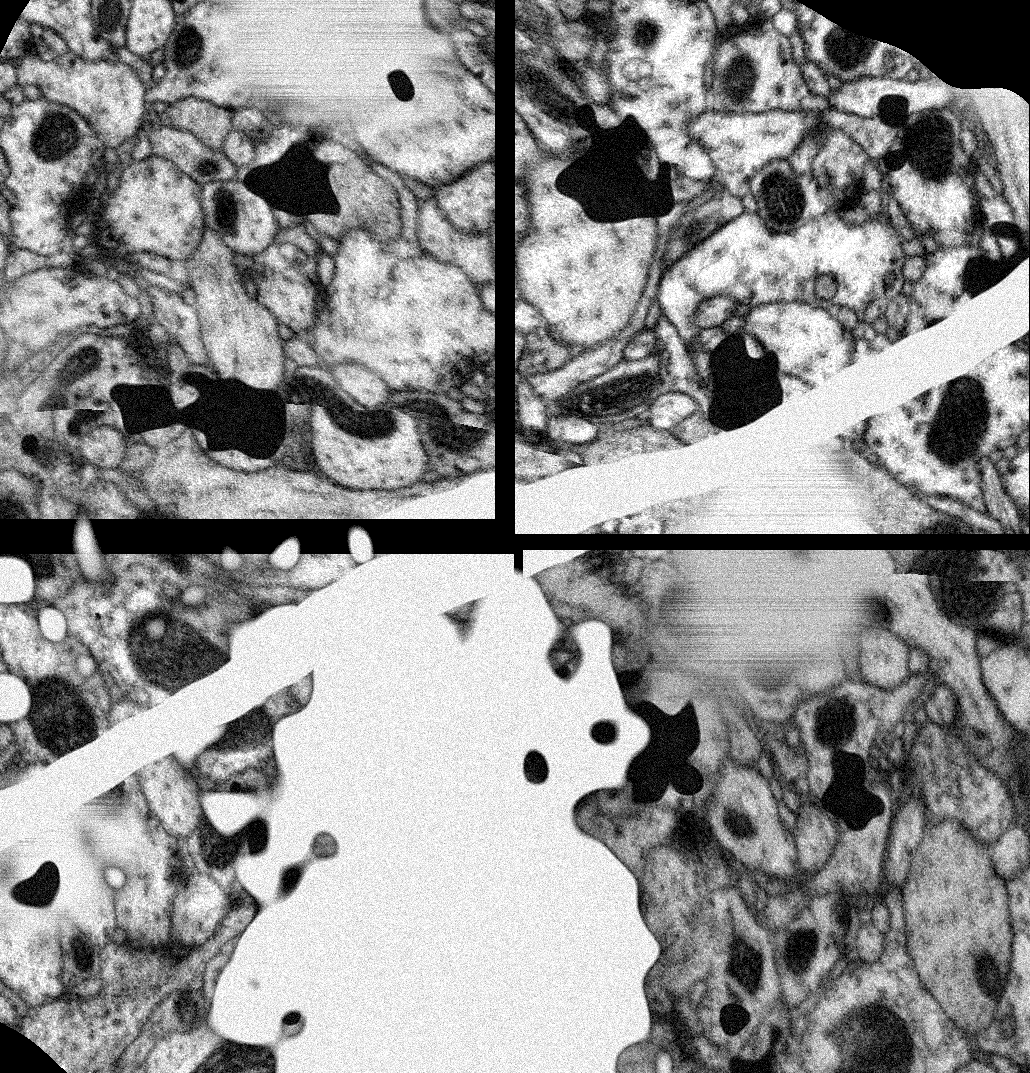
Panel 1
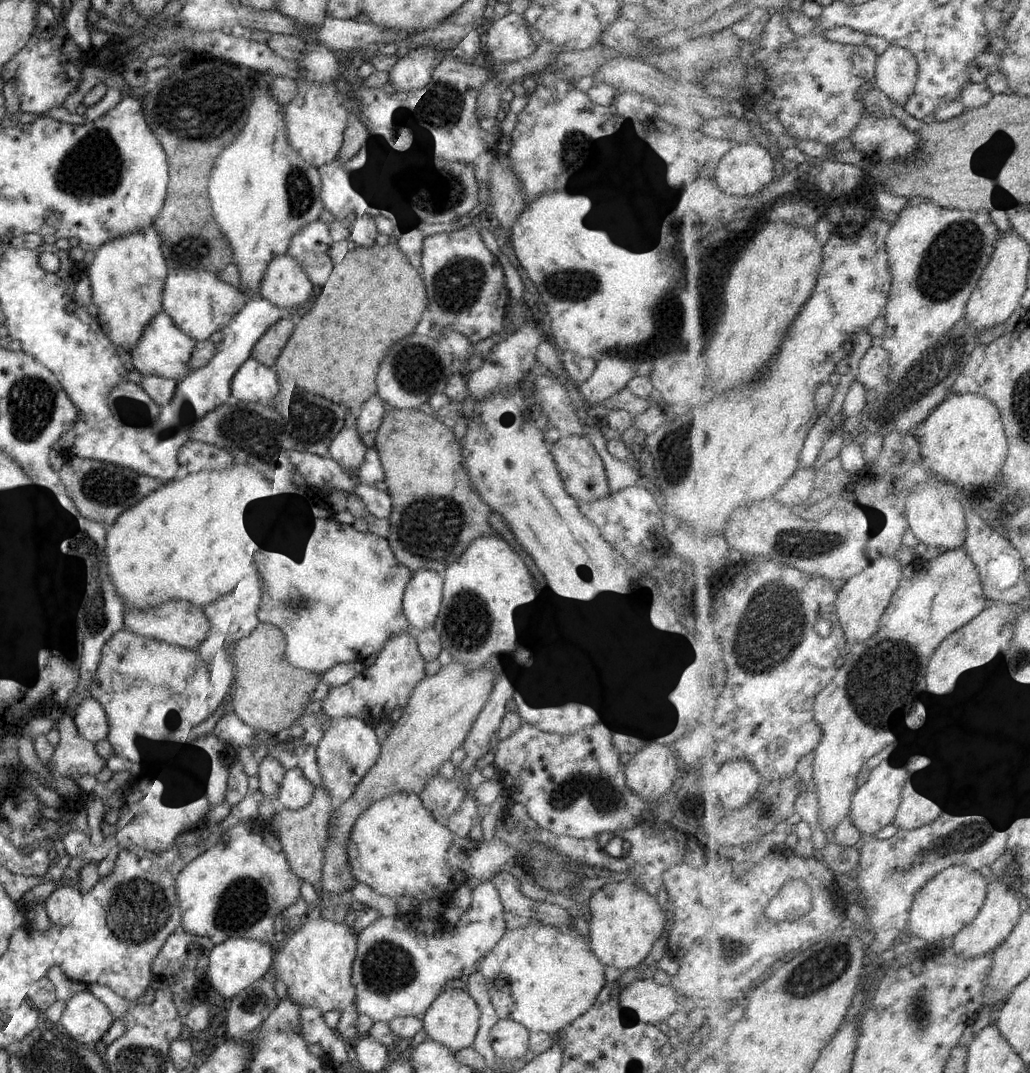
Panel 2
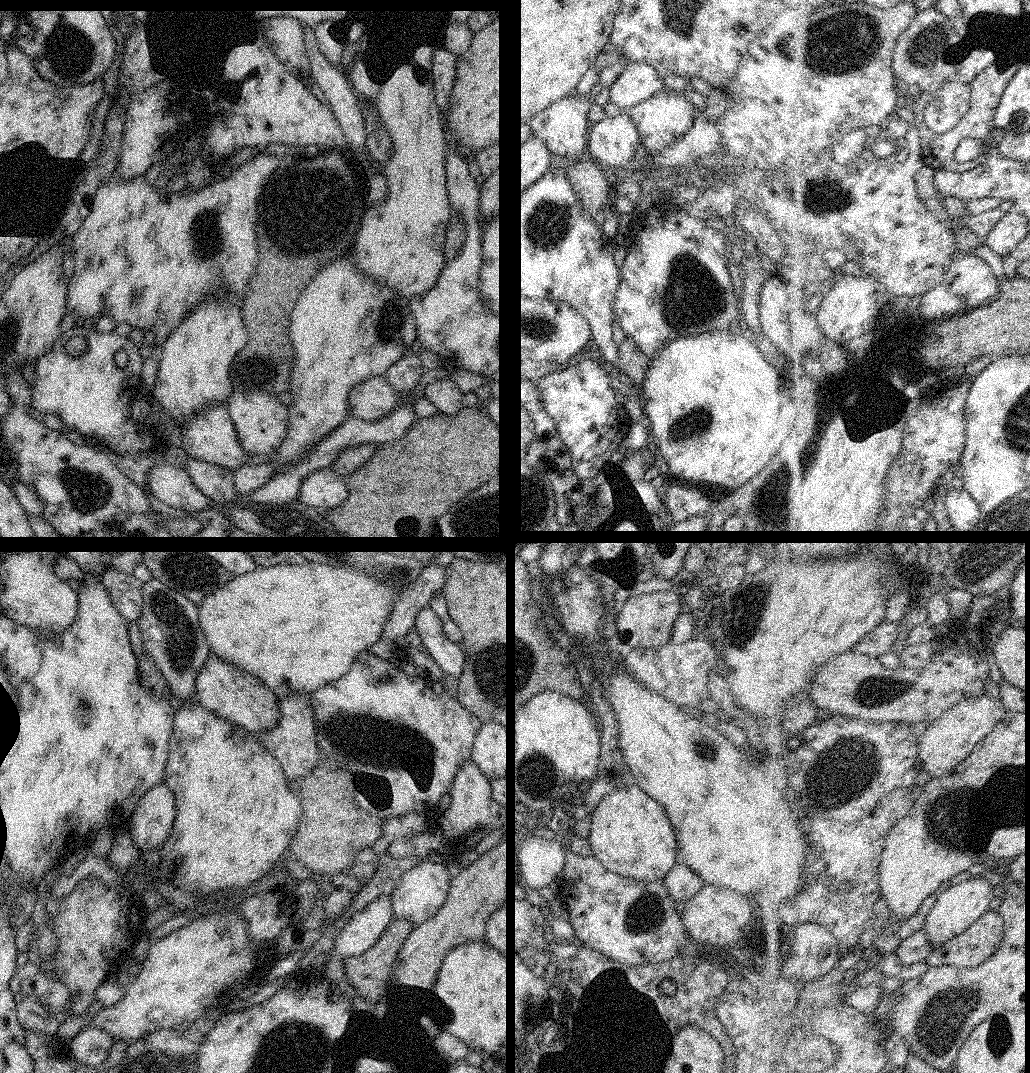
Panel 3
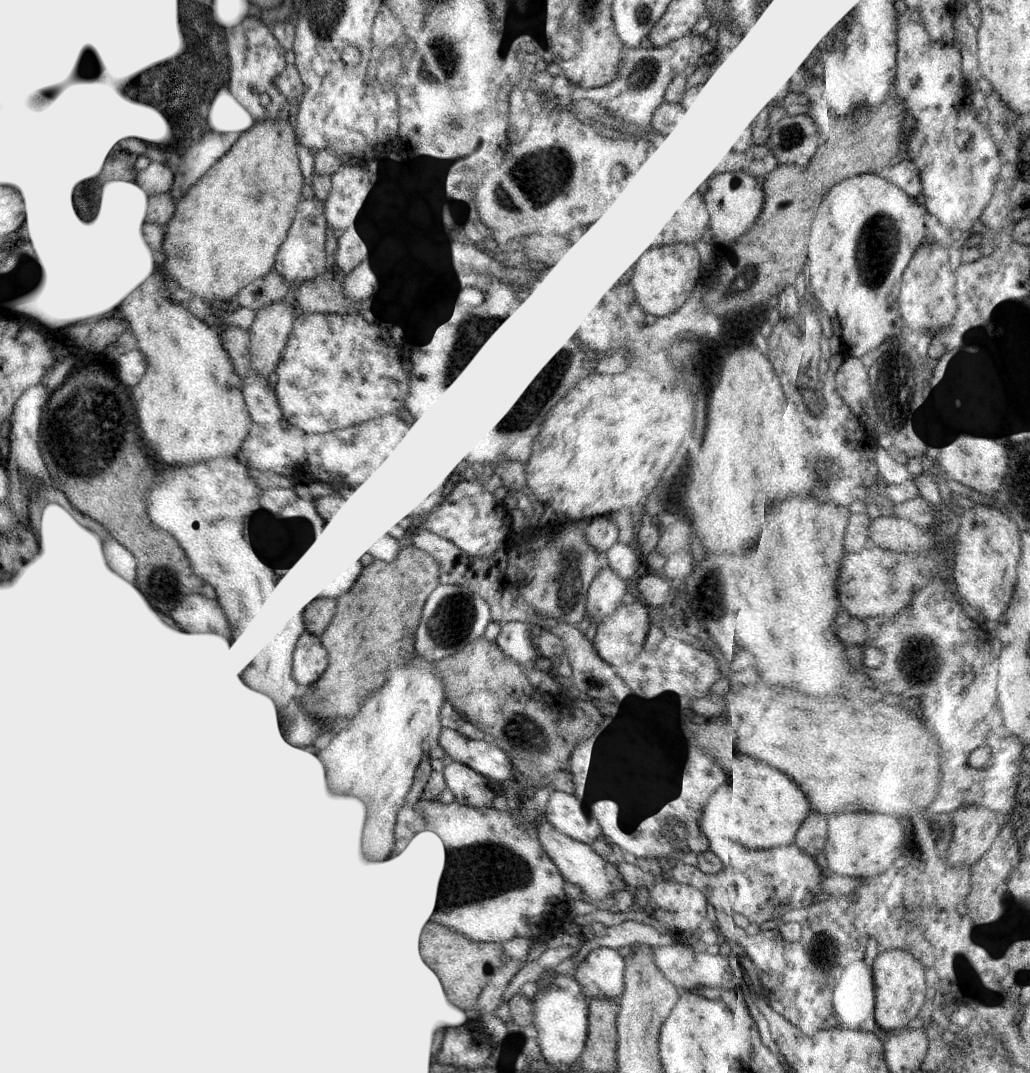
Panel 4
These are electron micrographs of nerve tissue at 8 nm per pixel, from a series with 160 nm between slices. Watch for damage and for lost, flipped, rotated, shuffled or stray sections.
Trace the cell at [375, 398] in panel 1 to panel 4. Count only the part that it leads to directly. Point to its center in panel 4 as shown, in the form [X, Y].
[570, 816]

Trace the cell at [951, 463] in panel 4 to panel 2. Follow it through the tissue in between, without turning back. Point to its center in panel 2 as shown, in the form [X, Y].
[936, 517]

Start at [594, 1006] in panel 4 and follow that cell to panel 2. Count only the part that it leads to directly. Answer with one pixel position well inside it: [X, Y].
[302, 833]

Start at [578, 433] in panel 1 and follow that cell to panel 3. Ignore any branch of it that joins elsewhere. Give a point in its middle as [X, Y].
[450, 659]

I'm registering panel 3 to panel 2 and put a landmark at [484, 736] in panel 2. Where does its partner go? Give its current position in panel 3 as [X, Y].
[555, 873]

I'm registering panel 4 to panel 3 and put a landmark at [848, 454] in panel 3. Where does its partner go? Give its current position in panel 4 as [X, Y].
[739, 407]

